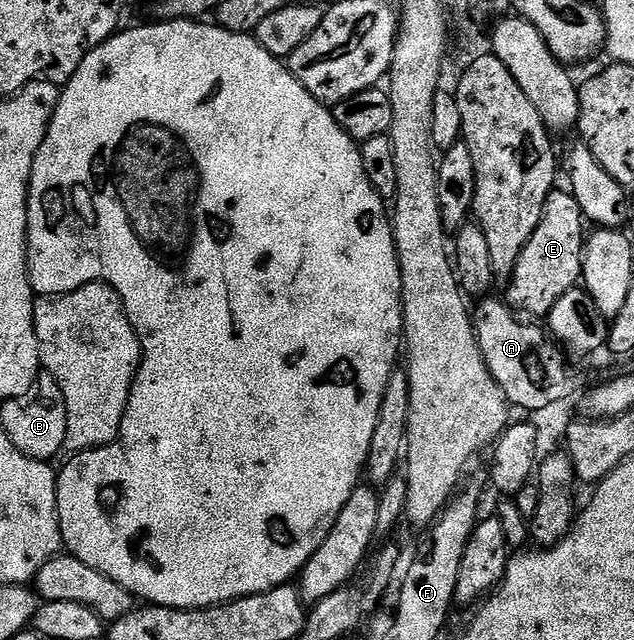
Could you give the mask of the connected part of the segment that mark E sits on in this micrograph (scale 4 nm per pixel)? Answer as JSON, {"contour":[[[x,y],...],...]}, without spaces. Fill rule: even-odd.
{"contour":[[[554,188],[545,201],[539,228],[531,232],[531,240],[527,240],[523,252],[519,252],[515,272],[508,280],[509,309],[533,320],[548,319],[551,308],[559,304],[559,299],[567,296],[567,292],[578,289],[586,237],[587,223],[579,204],[575,204],[575,196],[568,189]]]}

